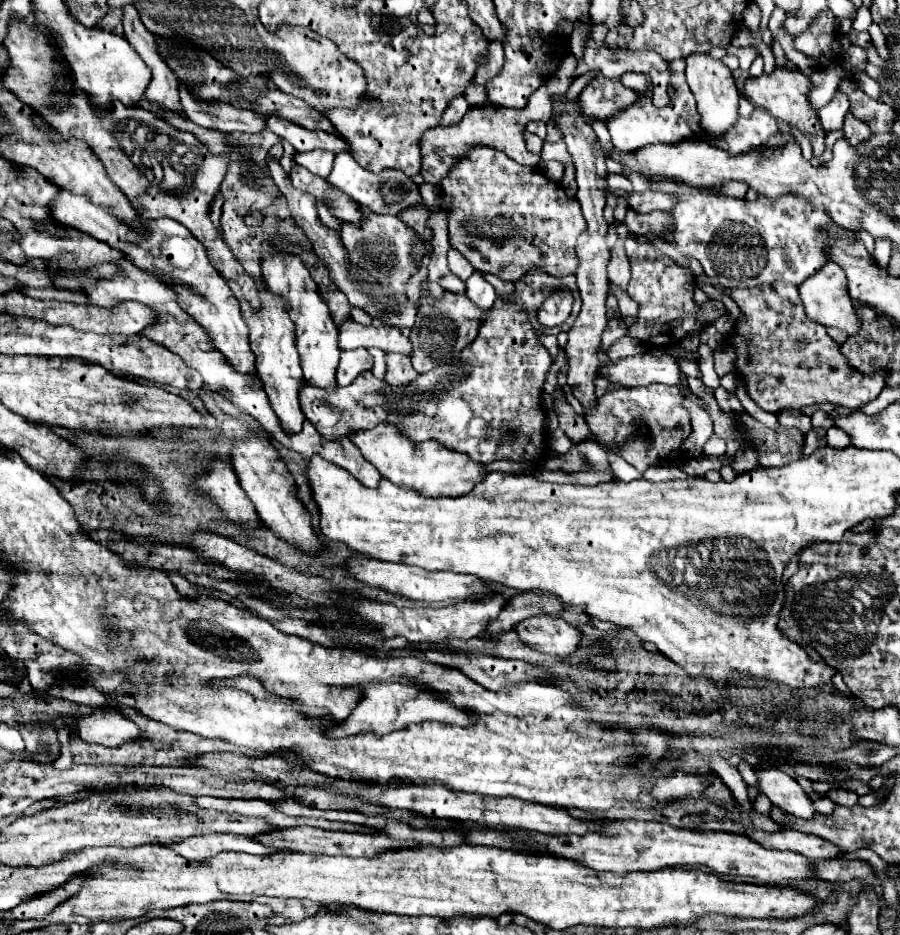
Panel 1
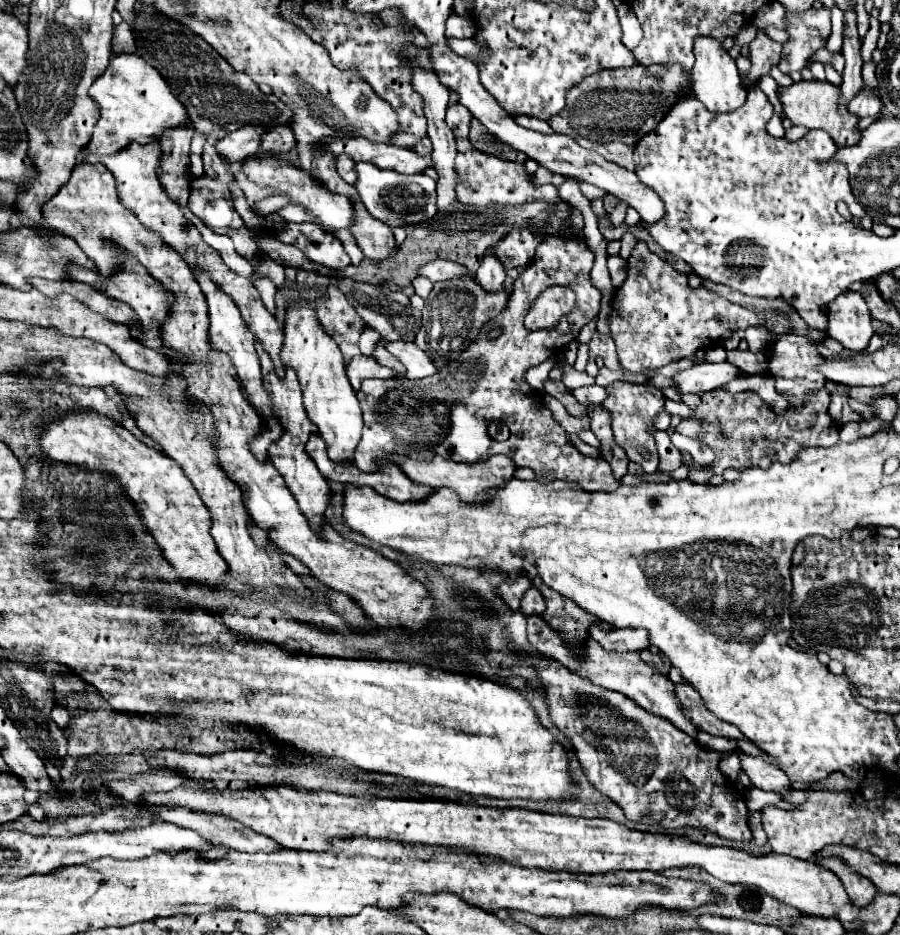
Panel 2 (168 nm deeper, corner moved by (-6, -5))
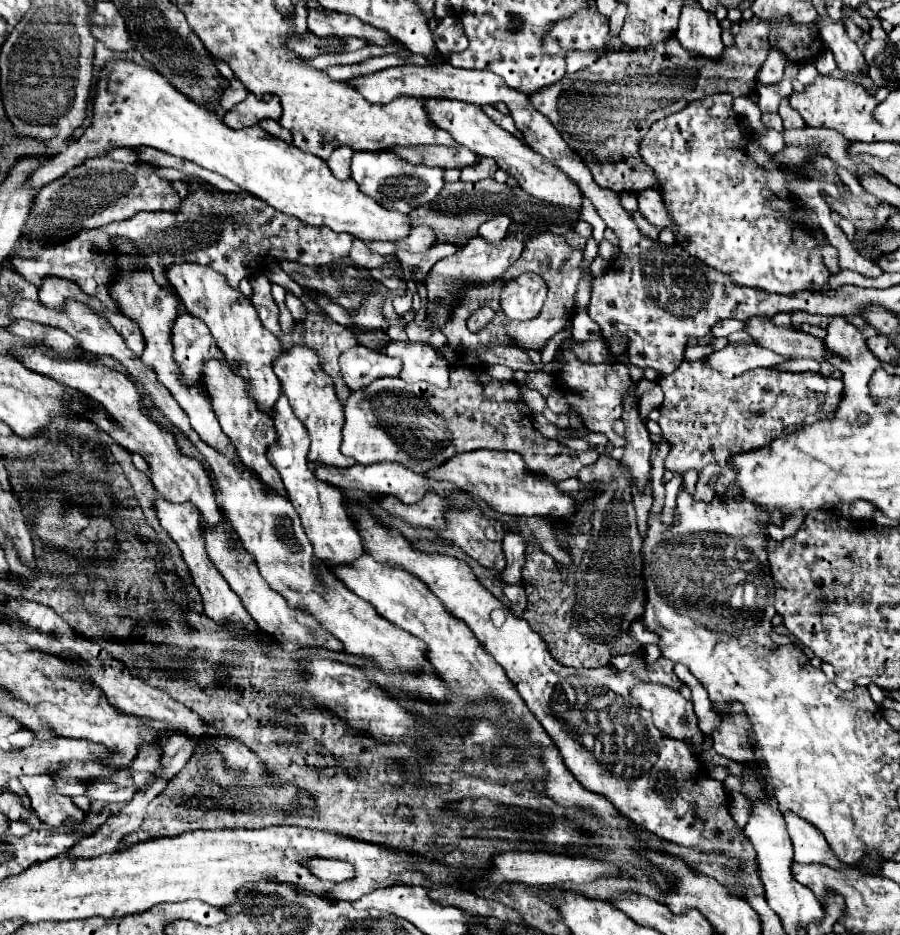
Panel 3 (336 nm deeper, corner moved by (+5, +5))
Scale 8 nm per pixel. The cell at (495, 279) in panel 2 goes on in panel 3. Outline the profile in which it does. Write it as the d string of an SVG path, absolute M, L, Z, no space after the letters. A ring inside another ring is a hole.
M497 214L479 228L479 234L489 242L499 242L509 232L509 226L511 226L511 218L505 214Z

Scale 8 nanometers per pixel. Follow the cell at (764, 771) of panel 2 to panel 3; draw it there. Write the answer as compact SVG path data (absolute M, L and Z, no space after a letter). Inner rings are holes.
M733 702L727 708L715 708L711 706L713 712L719 714L721 726L709 734L713 742L713 750L717 754L727 756L735 762L751 762L755 756L755 746L749 740L749 720L743 712L743 706L739 702Z

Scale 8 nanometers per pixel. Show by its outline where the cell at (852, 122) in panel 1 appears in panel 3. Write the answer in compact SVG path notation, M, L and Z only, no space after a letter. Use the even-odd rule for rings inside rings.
M829 16L827 18L817 18L815 22L819 26L819 34L825 40L827 48L833 52L833 56L837 60L837 66L843 72L849 72L849 74L863 72L863 66L865 66L863 52L847 36L845 24L841 20L831 20Z

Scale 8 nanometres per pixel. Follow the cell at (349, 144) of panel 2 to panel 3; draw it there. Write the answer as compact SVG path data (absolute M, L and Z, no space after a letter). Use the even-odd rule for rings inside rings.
M411 146L411 148L393 148L389 152L395 152L399 158L407 160L409 164L421 164L421 166L439 166L439 168L465 168L479 164L479 156L471 152L469 148L449 148L449 146Z

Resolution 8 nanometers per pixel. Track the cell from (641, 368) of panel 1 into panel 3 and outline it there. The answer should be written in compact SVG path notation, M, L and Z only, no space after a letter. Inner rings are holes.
M749 342L727 344L723 350L709 356L711 368L719 370L725 378L735 378L751 368L773 368L783 362L787 362L785 356L767 352L767 348L759 348Z

